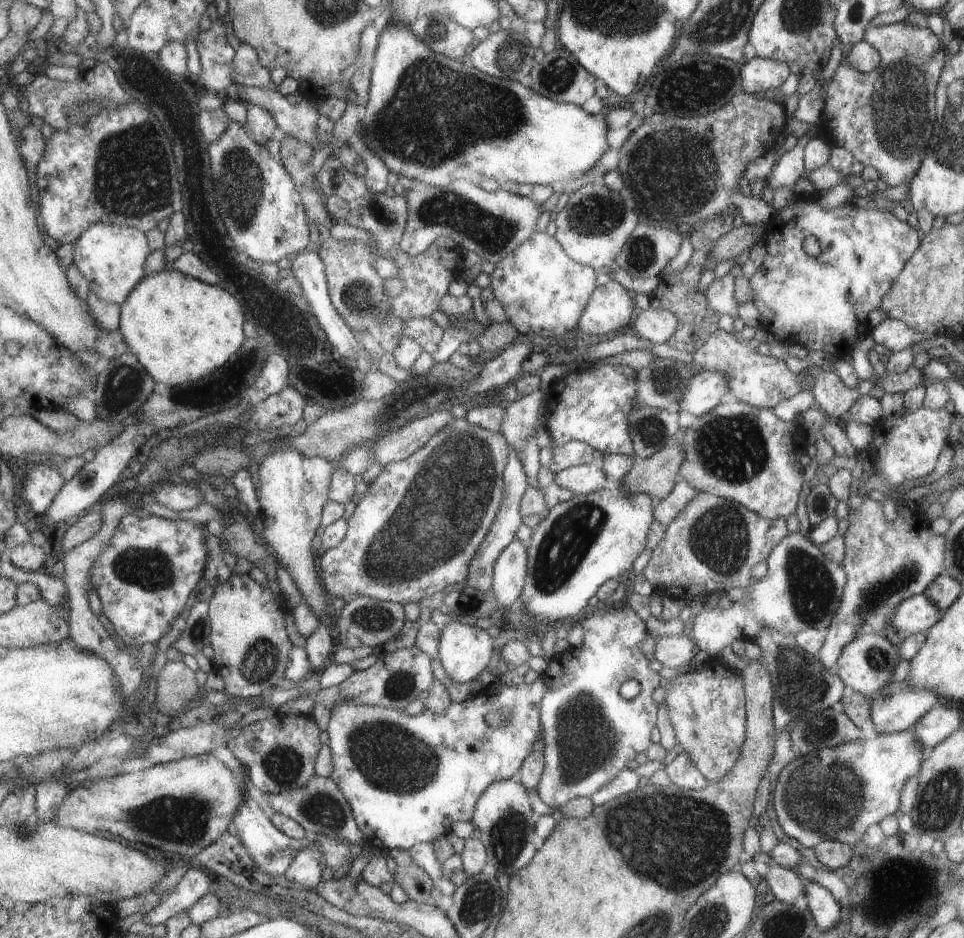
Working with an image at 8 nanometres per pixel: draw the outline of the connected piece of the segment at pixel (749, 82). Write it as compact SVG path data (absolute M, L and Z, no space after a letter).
M753 57L742 64L739 72L742 91L754 94L777 89L783 84L789 73L789 67L785 62Z

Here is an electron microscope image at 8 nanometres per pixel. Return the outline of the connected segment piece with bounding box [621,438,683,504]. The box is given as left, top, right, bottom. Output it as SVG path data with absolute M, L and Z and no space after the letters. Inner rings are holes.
M675 438L671 443L666 444L650 457L640 459L634 457L634 462L627 474L621 478L621 486L629 494L647 494L649 500L654 504L658 503L670 490L677 481L677 470L683 462L683 446L676 444Z

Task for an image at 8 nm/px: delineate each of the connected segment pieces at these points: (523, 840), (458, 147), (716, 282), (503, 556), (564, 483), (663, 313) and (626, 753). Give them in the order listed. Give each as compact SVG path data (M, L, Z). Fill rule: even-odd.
M513 777L491 782L479 797L472 823L479 830L479 840L487 855L486 862L493 865L496 874L511 876L535 854L533 834L538 814L533 812L530 803L528 791L519 782L515 782Z
M403 22L389 24L387 28L383 28L381 38L379 38L379 46L373 60L372 84L369 90L368 101L366 101L367 110L363 117L365 138L369 140L371 150L379 158L385 160L385 164L387 164L387 168L391 172L402 174L413 180L420 180L436 187L449 186L453 181L457 181L458 179L479 184L482 179L486 178L493 178L497 182L509 181L528 185L554 184L559 186L565 181L578 177L583 172L587 172L607 150L605 134L607 134L608 130L607 126L605 126L602 113L600 115L591 115L583 112L580 106L547 100L547 98L537 94L534 90L523 87L519 81L492 77L471 66L470 63L461 64L458 60L443 56L443 54L435 52L431 46L427 46L427 42L423 42L419 36L415 36L411 28L413 28L413 24L403 24Z
M736 270L727 271L723 276L715 278L704 290L707 306L717 314L729 314L735 317L736 306L733 300L733 281L736 277Z
M513 539L496 558L488 590L499 609L509 609L525 585L525 546Z
M581 463L553 474L553 484L571 490L574 495L584 495L601 488L606 482L598 464Z
M645 309L636 312L628 329L639 338L653 344L665 342L677 328L677 320L671 312L661 309Z
M623 603L610 608L613 610L607 608L601 612L600 609L597 614L580 617L583 618L581 644L570 647L563 654L554 654L540 675L545 692L539 702L539 724L542 726L539 739L542 743L537 744L537 747L543 754L543 772L535 792L539 800L555 812L572 798L589 797L609 780L613 780L619 770L627 767L637 754L644 753L652 743L649 734L656 727L657 705L651 694L662 680L653 663L639 648L648 634L645 621ZM635 679L640 685L639 694L630 700L621 698L620 686L627 680Z

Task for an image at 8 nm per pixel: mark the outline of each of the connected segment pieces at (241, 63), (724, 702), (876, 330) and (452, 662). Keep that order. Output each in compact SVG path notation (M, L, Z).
M236 43L235 82L237 85L255 86L265 90L279 90L279 85L271 80L271 71L267 70L259 60L258 52L245 43Z
M701 656L687 673L676 674L666 681L664 700L678 750L691 758L693 766L707 781L721 780L739 757L744 741L746 724L740 677L720 666L713 657Z
M887 317L877 326L869 329L869 335L875 344L883 346L892 352L905 350L909 346L925 340L927 336L911 330L900 320Z
M453 619L443 629L439 644L439 659L445 672L456 684L467 684L467 682L475 682L475 678L479 676L479 672L487 666L489 658L493 656L493 646L491 646L491 638L477 626L467 623L462 619Z

